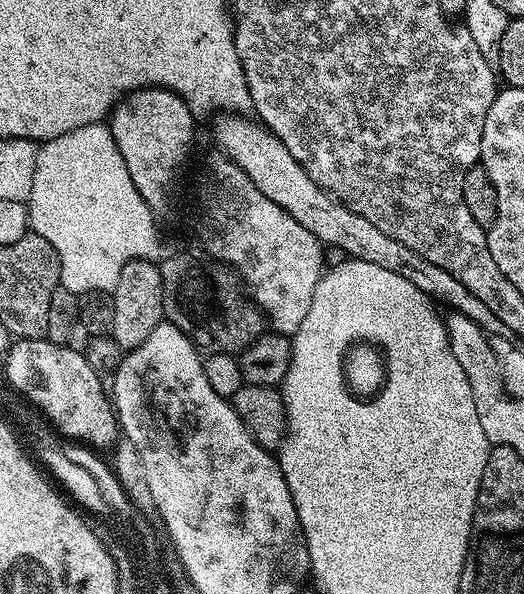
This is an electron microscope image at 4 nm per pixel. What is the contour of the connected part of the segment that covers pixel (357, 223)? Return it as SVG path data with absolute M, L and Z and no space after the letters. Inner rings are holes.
M219 112L211 120L212 135L222 147L221 152L243 169L268 200L274 201L284 211L290 213L323 244L334 245L344 251L342 253L349 258L370 261L381 269L390 269L406 277L406 281L414 281L418 289L422 289L437 300L445 299L453 307L453 312L466 316L471 323L476 323L488 333L501 330L498 317L466 285L462 285L457 277L440 268L434 261L426 261L426 257L414 253L414 249L406 249L402 241L394 241L390 233L382 233L378 225L373 225L366 217L354 213L340 200L329 195L306 173L302 164L294 160L294 155L282 140L262 123L248 118L250 117L240 113Z

